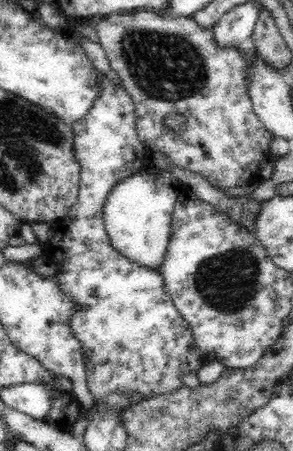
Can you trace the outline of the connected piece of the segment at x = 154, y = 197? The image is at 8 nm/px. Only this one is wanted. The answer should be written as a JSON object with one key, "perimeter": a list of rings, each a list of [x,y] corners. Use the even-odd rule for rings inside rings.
{"perimeter":[[[153,165],[137,171],[129,178],[117,183],[107,195],[103,206],[104,226],[112,247],[121,255],[148,269],[157,269],[163,263],[171,239],[172,215],[176,200],[180,194],[187,190],[186,186],[179,181],[168,169],[157,169]]]}

